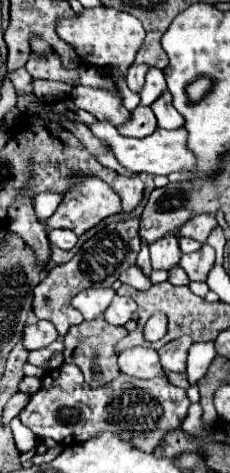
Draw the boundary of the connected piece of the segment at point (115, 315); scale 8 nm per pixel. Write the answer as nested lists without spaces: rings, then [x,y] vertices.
[[[116,295],[110,307],[104,311],[104,319],[110,325],[124,325],[126,321],[132,319],[132,313],[136,311],[136,303],[130,297],[120,297]]]

